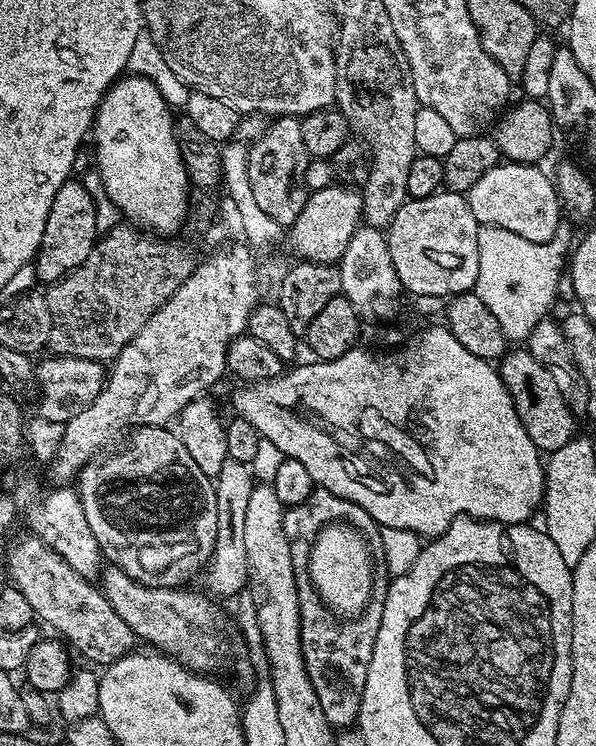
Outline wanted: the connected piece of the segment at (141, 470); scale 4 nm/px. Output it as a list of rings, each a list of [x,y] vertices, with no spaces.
[[[164,426],[138,428],[133,436],[136,437],[126,450],[93,457],[82,468],[76,479],[76,489],[83,514],[103,559],[109,565],[119,567],[132,579],[141,579],[148,586],[181,587],[191,576],[201,575],[202,569],[212,559],[212,551],[221,535],[222,518],[215,501],[216,485],[213,477],[204,474],[190,458],[175,431]]]

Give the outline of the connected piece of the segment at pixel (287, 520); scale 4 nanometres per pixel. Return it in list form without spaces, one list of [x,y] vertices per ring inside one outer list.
[[[313,490],[306,502],[297,504],[285,511],[283,529],[286,530],[290,542],[290,554],[296,571],[298,586],[298,602],[300,603],[300,637],[302,638],[302,654],[308,667],[308,677],[312,679],[314,690],[318,694],[318,702],[326,714],[333,729],[341,730],[347,724],[355,725],[360,718],[360,696],[365,690],[365,676],[356,668],[363,665],[372,652],[372,641],[376,639],[376,631],[366,624],[346,622],[346,625],[335,624],[331,620],[329,609],[325,607],[315,588],[312,587],[311,575],[308,572],[308,558],[314,539],[325,525],[347,522],[358,530],[369,545],[380,543],[381,529],[375,520],[366,514],[362,506],[345,496],[335,496],[327,490]]]

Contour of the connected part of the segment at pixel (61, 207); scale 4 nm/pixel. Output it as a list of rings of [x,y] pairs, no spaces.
[[[70,178],[60,187],[58,194],[54,194],[54,206],[50,206],[50,218],[46,218],[46,230],[42,234],[42,242],[34,261],[37,278],[45,280],[45,285],[51,286],[74,269],[80,268],[82,262],[86,262],[86,258],[90,258],[90,250],[96,244],[97,239],[94,202],[90,198],[90,194],[86,194],[83,183],[79,179]]]

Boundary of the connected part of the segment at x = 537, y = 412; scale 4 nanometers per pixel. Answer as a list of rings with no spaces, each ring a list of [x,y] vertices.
[[[516,346],[504,353],[498,364],[498,371],[514,402],[514,410],[518,410],[518,418],[526,434],[530,434],[534,446],[544,454],[558,450],[558,446],[566,446],[566,442],[570,442],[577,431],[576,420],[564,397],[565,389],[550,369],[544,367],[538,358],[534,358],[527,347]]]

